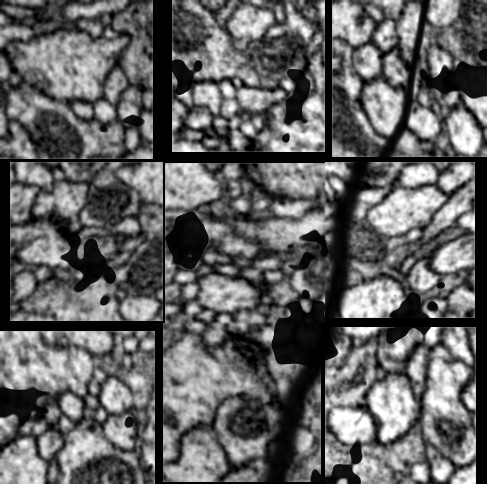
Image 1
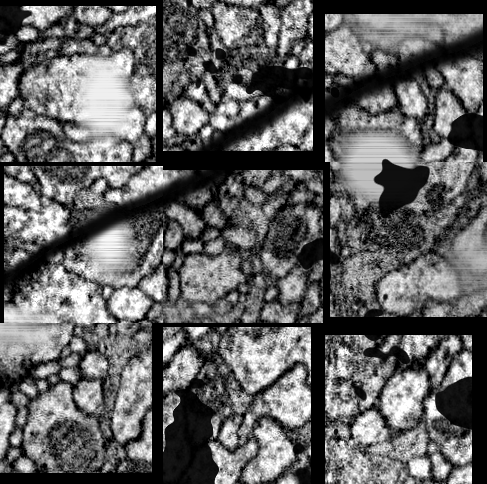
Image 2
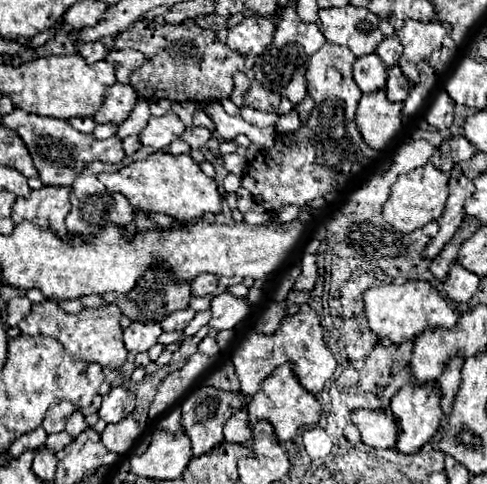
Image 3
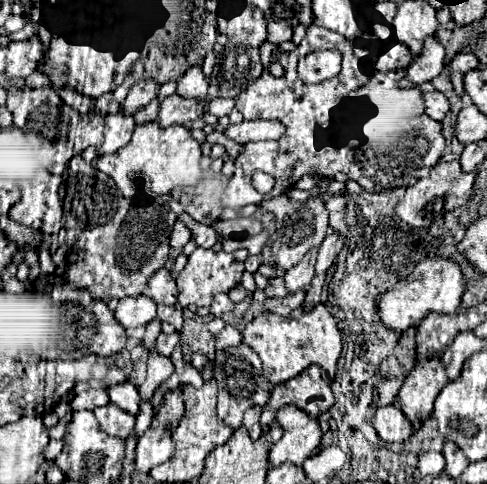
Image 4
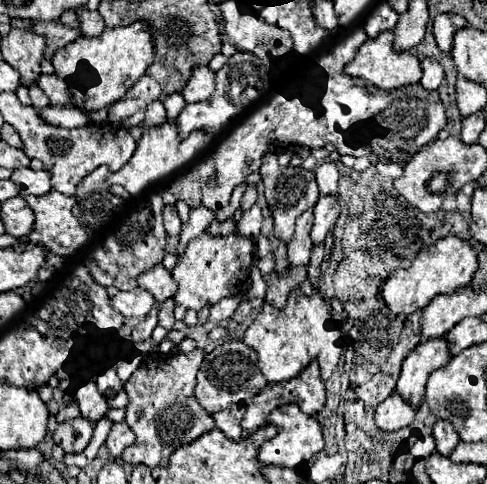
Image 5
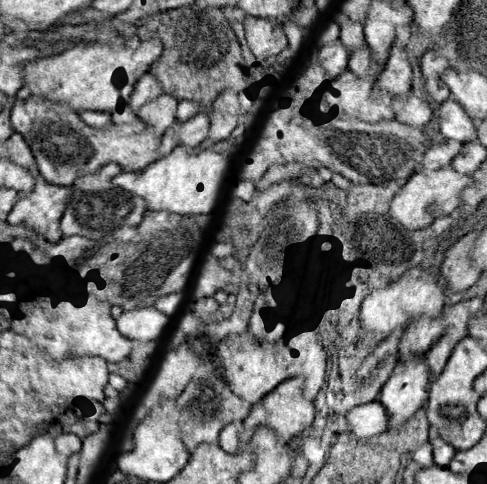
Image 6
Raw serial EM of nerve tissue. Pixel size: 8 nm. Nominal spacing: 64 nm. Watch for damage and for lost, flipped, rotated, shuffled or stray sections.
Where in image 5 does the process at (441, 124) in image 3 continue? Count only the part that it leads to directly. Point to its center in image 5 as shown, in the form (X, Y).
(471, 97)

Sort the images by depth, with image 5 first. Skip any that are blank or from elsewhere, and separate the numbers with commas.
5, 4, 2, 6, 1, 3

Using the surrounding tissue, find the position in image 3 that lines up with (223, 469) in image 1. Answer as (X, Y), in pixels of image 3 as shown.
(187, 452)

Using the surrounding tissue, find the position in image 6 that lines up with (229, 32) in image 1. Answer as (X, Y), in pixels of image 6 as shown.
(247, 49)

